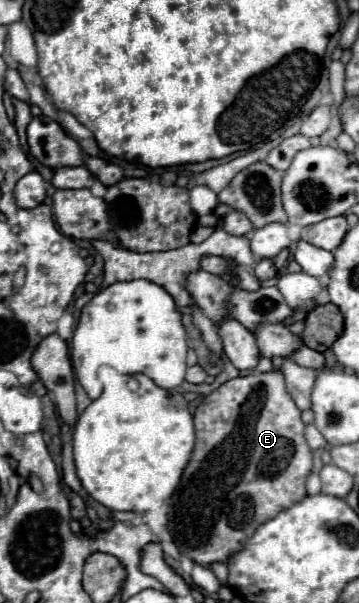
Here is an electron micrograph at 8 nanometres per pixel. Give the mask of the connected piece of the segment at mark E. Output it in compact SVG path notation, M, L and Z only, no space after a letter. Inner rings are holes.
M280 371L252 373L236 377L214 389L194 411L196 447L182 481L172 495L174 543L180 553L194 563L210 567L212 563L226 563L234 553L242 551L258 525L276 517L282 509L306 497L306 477L312 471L312 449L304 437L304 423L300 409L286 393L284 375Z

